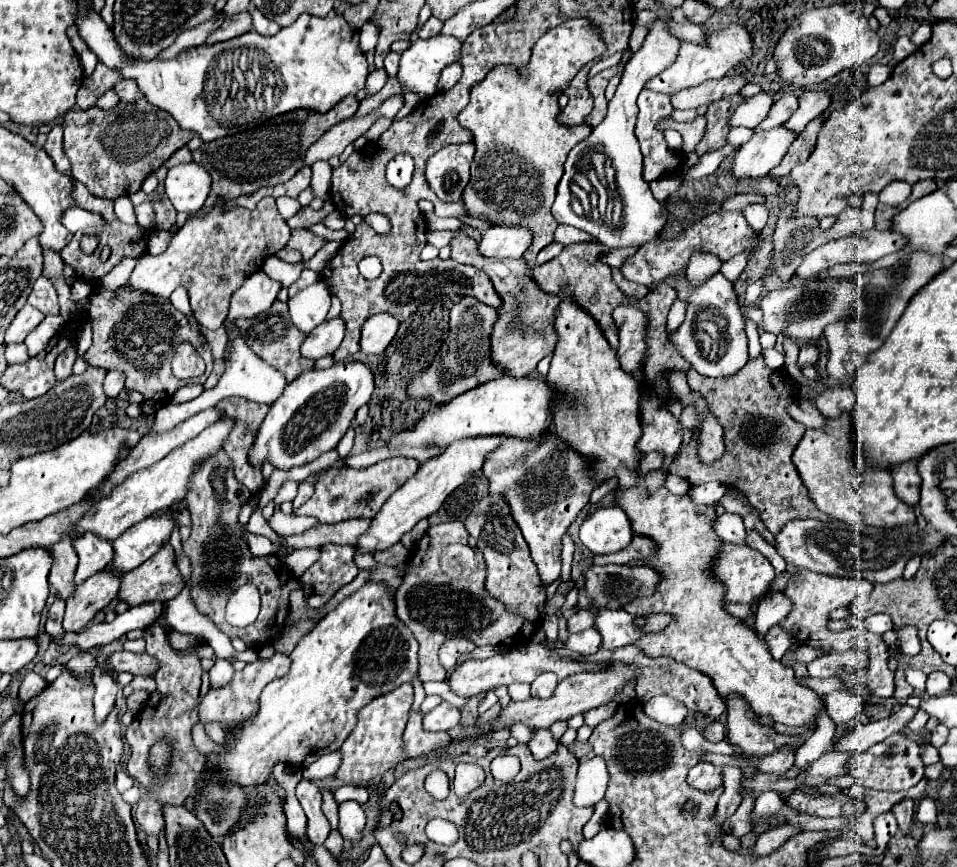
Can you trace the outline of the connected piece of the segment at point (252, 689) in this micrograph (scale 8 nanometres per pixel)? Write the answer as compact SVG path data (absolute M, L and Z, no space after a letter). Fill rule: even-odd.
M274 653L266 661L258 659L254 663L248 663L242 671L234 673L234 677L232 677L232 681L228 685L208 691L208 695L200 703L200 721L202 723L218 721L222 727L226 727L226 725L232 727L234 723L248 721L258 709L258 697L260 697L264 685L268 685L270 681L278 679L280 675L284 675L284 671L288 671L288 667L290 667L288 655L282 655L282 653Z

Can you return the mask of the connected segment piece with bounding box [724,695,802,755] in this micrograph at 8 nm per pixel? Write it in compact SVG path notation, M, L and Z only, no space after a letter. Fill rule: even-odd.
M724 697L724 703L728 713L728 741L744 755L770 755L788 743L796 745L802 741L800 737L780 735L772 727L764 727L742 697Z

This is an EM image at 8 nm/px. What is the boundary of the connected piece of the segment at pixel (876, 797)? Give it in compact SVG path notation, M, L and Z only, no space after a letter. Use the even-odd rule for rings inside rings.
M922 779L920 785L914 785L908 791L874 791L874 789L864 789L860 785L852 785L850 789L840 789L842 793L858 799L864 803L864 811L858 815L856 819L856 833L862 841L870 841L874 839L874 835L870 835L870 825L872 821L880 815L880 813L888 813L896 803L900 803L904 797L912 797L914 801L918 801L924 795L924 789L928 785L928 779Z

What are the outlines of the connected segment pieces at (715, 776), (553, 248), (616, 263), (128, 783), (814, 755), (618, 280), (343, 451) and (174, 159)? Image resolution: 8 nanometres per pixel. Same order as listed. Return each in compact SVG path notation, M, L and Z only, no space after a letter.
M698 763L688 773L688 785L700 789L700 791L712 791L722 785L722 769L714 767L712 763Z
M550 243L548 247L544 247L544 249L538 253L536 265L542 265L542 263L546 263L546 261L558 257L558 253L562 253L562 249L564 249L564 245L560 245L560 243Z
M610 249L602 253L602 263L606 263L608 267L620 267L636 249Z
M118 769L118 773L116 773L116 789L118 789L120 793L124 793L124 791L130 789L132 785L134 785L132 777L130 777L124 769Z
M820 713L820 721L818 721L818 727L816 731L806 739L806 743L802 745L802 749L796 751L796 763L794 767L798 765L810 765L810 761L816 761L820 755L824 755L826 751L832 749L832 737L834 737L834 729L836 729L836 723L826 715L826 713Z
M612 269L612 277L614 277L614 283L616 283L628 297L644 297L644 295L648 293L648 287L624 279L624 275L620 273L620 269Z
M350 425L350 431L346 433L346 437L340 439L340 445L336 447L336 451L340 453L340 457L346 457L352 451L352 445L354 445L354 425Z
M184 146L176 151L164 165L167 167L167 169L170 169L173 166L179 165L181 163L189 163L191 161L191 151Z

